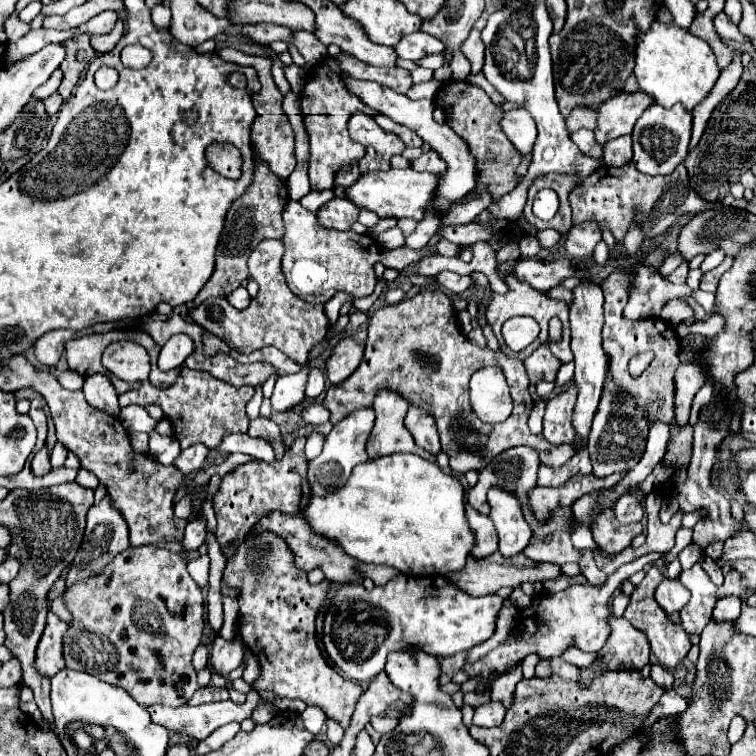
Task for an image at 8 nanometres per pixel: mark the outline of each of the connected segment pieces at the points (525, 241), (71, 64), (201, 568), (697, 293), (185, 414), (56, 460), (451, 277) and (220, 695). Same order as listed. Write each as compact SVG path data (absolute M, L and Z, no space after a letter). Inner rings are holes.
M527 235L521 238L518 243L522 257L531 258L541 250L540 244L536 237Z
M79 35L75 39L69 39L69 41L65 41L65 45L67 45L67 57L61 63L63 81L61 81L59 93L63 99L69 99L83 69L97 57L97 53L89 43L89 35Z
M201 555L197 559L189 559L189 575L195 579L195 583L199 587L207 585L207 577L209 577L209 557Z
M693 290L692 297L708 312L715 311L715 294L700 290Z
M179 367L179 379L165 389L151 387L149 383L143 383L139 389L131 389L119 395L119 405L127 407L131 403L137 405L159 405L165 411L165 417L169 417L175 437L181 443L181 449L191 447L193 443L203 443L209 449L215 449L225 435L231 433L245 433L249 428L249 417L246 415L246 392L243 392L242 386L235 387L231 383L219 381L211 377L205 371L193 371L189 367ZM197 403L201 403L197 407Z
M55 443L55 447L53 447L53 451L50 453L51 467L61 467L65 463L67 455L69 455L67 447L63 447L63 443Z
M442 271L436 276L435 282L458 295L469 289L474 281L470 276L460 276L451 271Z
M201 687L193 699L189 701L189 705L203 705L203 703L213 703L213 701L227 701L229 699L229 691L227 689L217 689L217 687Z

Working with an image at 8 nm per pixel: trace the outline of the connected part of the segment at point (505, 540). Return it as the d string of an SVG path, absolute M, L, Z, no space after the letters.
M491 489L487 497L491 505L489 515L499 533L499 553L503 553L503 557L519 555L529 543L531 529L523 519L517 499L501 489Z

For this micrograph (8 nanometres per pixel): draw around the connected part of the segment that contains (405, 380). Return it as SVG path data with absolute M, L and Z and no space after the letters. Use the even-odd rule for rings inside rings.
M421 291L413 299L397 305L385 305L369 319L369 339L365 357L357 371L343 383L331 385L323 405L331 411L331 423L339 423L351 411L373 407L379 389L391 389L411 405L429 411L435 417L443 451L451 459L453 473L467 473L469 469L481 471L495 455L517 445L527 445L539 453L543 465L561 467L575 455L569 443L553 445L543 435L533 435L527 427L527 417L533 409L533 399L527 391L529 379L523 361L509 359L503 351L473 345L457 327L457 317L449 295L441 291ZM487 365L499 365L507 377L511 397L515 401L513 413L503 423L483 423L477 419L469 405L469 379L475 371Z

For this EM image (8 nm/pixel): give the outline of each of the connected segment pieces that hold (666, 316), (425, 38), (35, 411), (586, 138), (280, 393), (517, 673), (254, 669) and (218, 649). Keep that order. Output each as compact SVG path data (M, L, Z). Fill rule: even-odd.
M673 298L663 306L660 318L670 325L677 325L680 322L694 317L691 306L681 298Z
M417 31L413 35L407 35L403 37L397 45L395 45L395 51L401 59L423 59L425 55L433 55L433 53L441 53L445 51L445 45L431 37L431 35L425 35L423 31Z
M33 399L31 401L31 409L29 409L29 415L37 427L37 445L35 445L35 453L39 449L43 449L45 445L45 439L47 439L47 415L43 411L43 405L39 399Z
M577 129L571 135L571 139L573 139L573 143L577 143L577 147L585 155L589 155L589 157L601 157L601 149L599 149L599 145L593 139L593 131L589 131L589 129Z
M303 367L295 375L281 375L275 383L271 405L275 411L285 411L297 407L305 395L305 381L307 381L307 367Z
M517 667L515 671L499 677L493 687L491 687L491 699L493 701L501 701L505 707L511 705L513 701L513 691L515 691L515 685L523 679L523 673L521 673L521 667Z
M247 657L245 659L245 671L243 671L243 679L251 685L260 675L260 665L257 657Z
M217 637L211 645L211 651L209 651L209 667L215 673L221 673L227 677L241 664L243 656L244 648L237 639L225 641L225 639Z

